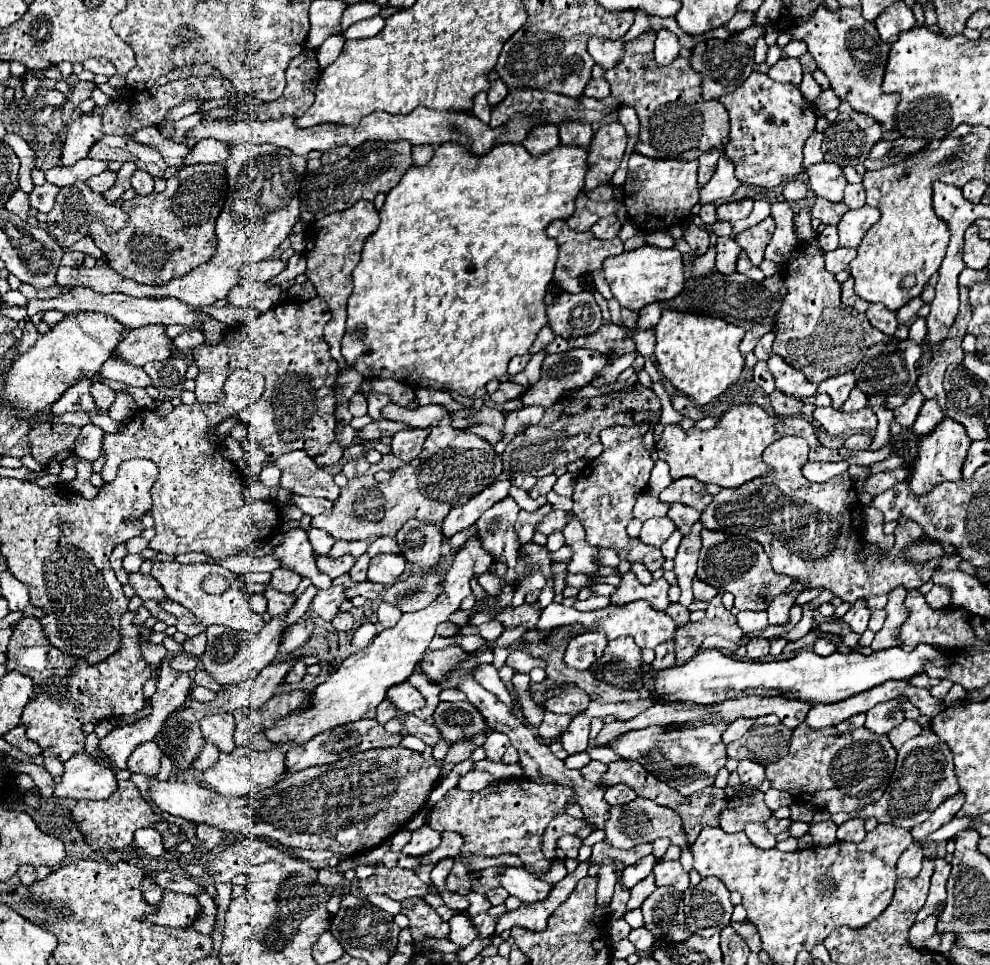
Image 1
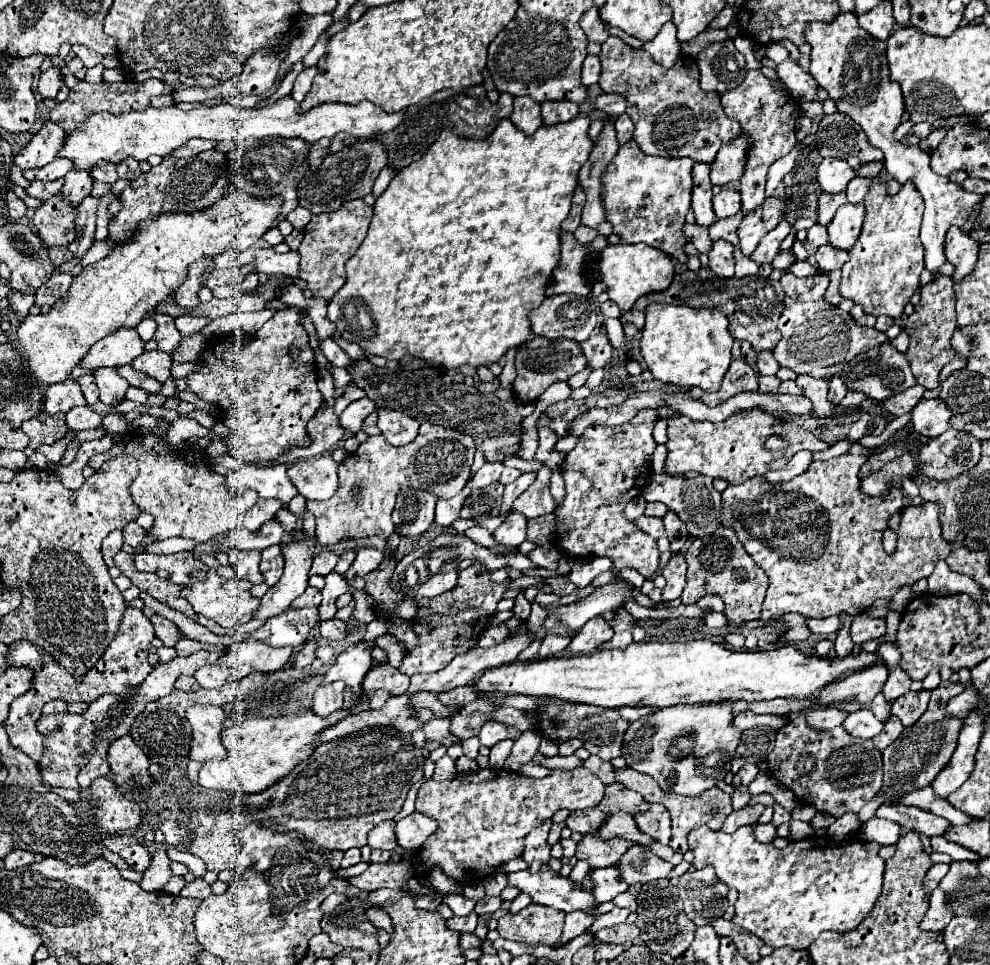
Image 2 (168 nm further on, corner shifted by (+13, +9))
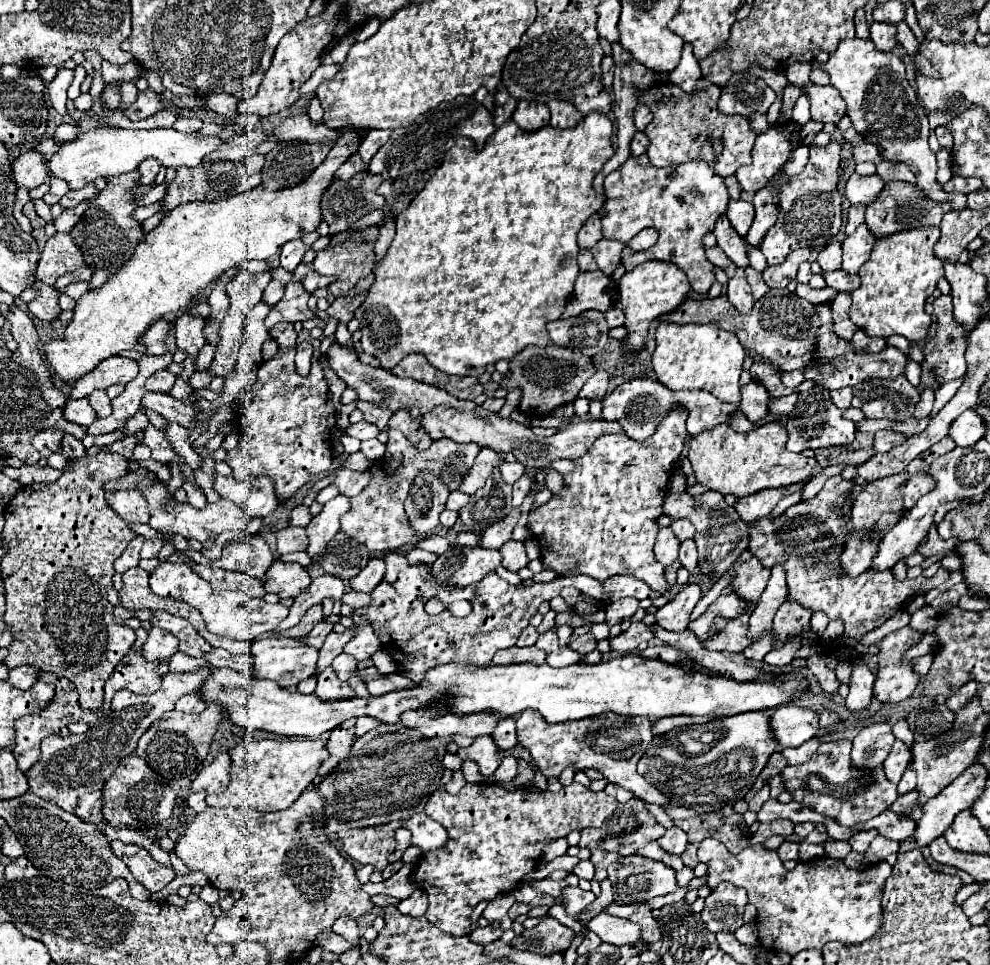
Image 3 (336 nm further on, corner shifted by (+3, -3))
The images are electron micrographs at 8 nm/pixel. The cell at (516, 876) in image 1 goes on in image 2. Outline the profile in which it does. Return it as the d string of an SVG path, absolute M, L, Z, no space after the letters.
M537 870L537 872L513 872L507 874L509 886L517 886L521 892L529 894L535 904L545 904L563 912L583 910L589 916L597 918L595 914L595 898L593 894L585 892L581 884L573 884L569 878L563 878L555 870Z

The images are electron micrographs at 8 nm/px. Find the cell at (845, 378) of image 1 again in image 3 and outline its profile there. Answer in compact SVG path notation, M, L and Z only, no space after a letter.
M815 386L809 392L799 394L799 402L793 412L787 416L787 432L789 442L787 448L791 452L803 452L807 448L823 448L835 444L851 444L855 438L855 424L841 416L841 410L829 398L829 392Z

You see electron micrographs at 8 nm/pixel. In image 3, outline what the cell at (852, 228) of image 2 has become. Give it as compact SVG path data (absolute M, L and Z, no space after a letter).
M865 224L857 226L857 230L843 240L843 268L849 274L857 274L857 270L869 260L873 240L875 236Z

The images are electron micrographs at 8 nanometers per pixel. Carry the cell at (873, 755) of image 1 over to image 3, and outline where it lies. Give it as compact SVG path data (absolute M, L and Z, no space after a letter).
M833 740L821 744L805 764L785 768L781 776L785 780L785 790L793 794L795 802L833 818L845 828L865 824L869 818L875 818L887 810L893 800L897 800L897 784L887 780L883 766L877 766L873 774L865 774L865 770L853 770L849 740Z

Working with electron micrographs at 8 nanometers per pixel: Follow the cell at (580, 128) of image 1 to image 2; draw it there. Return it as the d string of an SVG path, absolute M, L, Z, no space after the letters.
M561 100L561 102L543 102L541 104L543 124L547 124L547 126L559 124L559 122L569 122L577 114L579 114L579 106L575 102Z

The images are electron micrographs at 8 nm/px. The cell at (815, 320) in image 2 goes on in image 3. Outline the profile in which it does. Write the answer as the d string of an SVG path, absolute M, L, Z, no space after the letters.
M817 304L815 306L817 316L819 316L819 330L815 334L815 350L813 350L813 362L807 370L803 370L803 376L807 380L813 380L817 386L825 388L825 390L839 390L843 386L853 386L857 382L861 382L863 378L895 378L899 374L903 374L907 356L893 346L885 346L881 352L877 354L869 354L869 352L855 352L849 340L837 338L835 330L833 330L833 320L831 320L831 308L829 304Z

